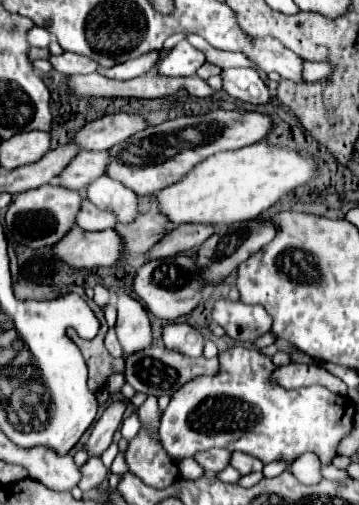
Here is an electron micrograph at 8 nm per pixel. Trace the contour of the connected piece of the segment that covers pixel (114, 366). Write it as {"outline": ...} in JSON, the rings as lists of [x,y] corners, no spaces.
{"outline":[[[107,322],[101,324],[101,336],[93,340],[83,340],[79,336],[71,336],[71,340],[79,346],[79,350],[85,356],[85,362],[89,366],[89,390],[97,392],[105,386],[107,376],[113,372],[123,372],[123,358],[113,358],[109,350],[103,344],[103,338],[107,334]]]}

